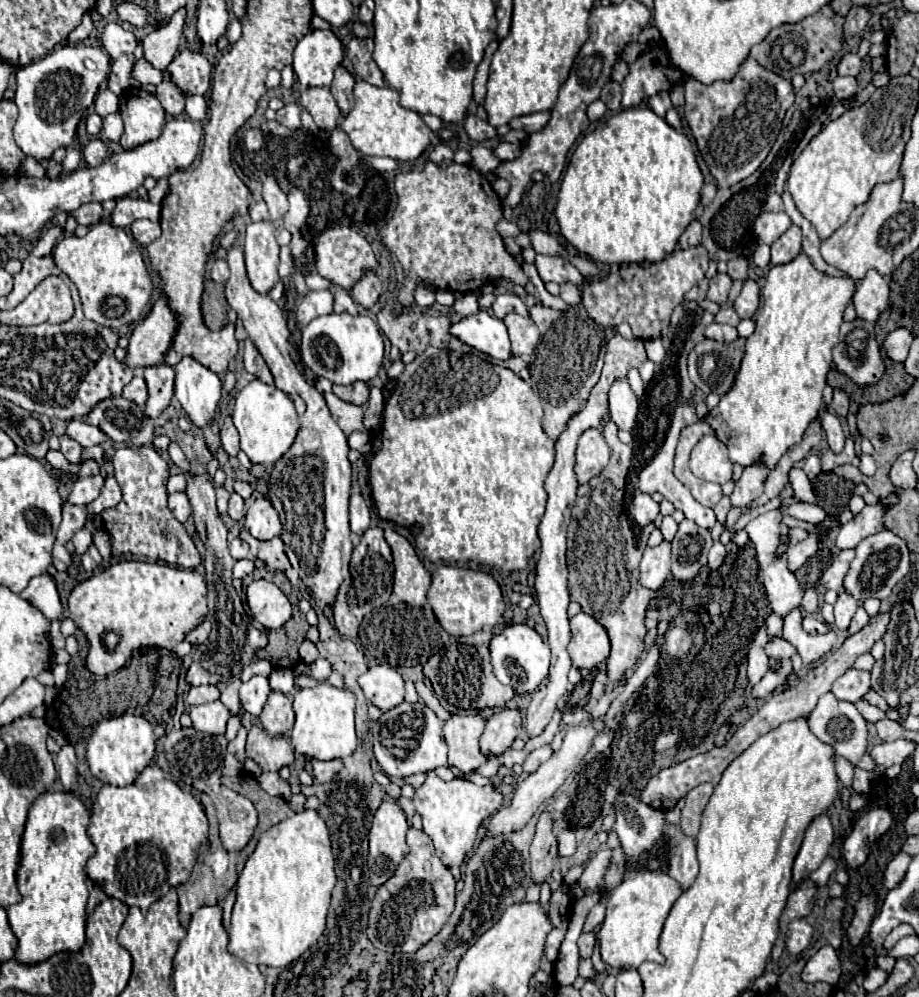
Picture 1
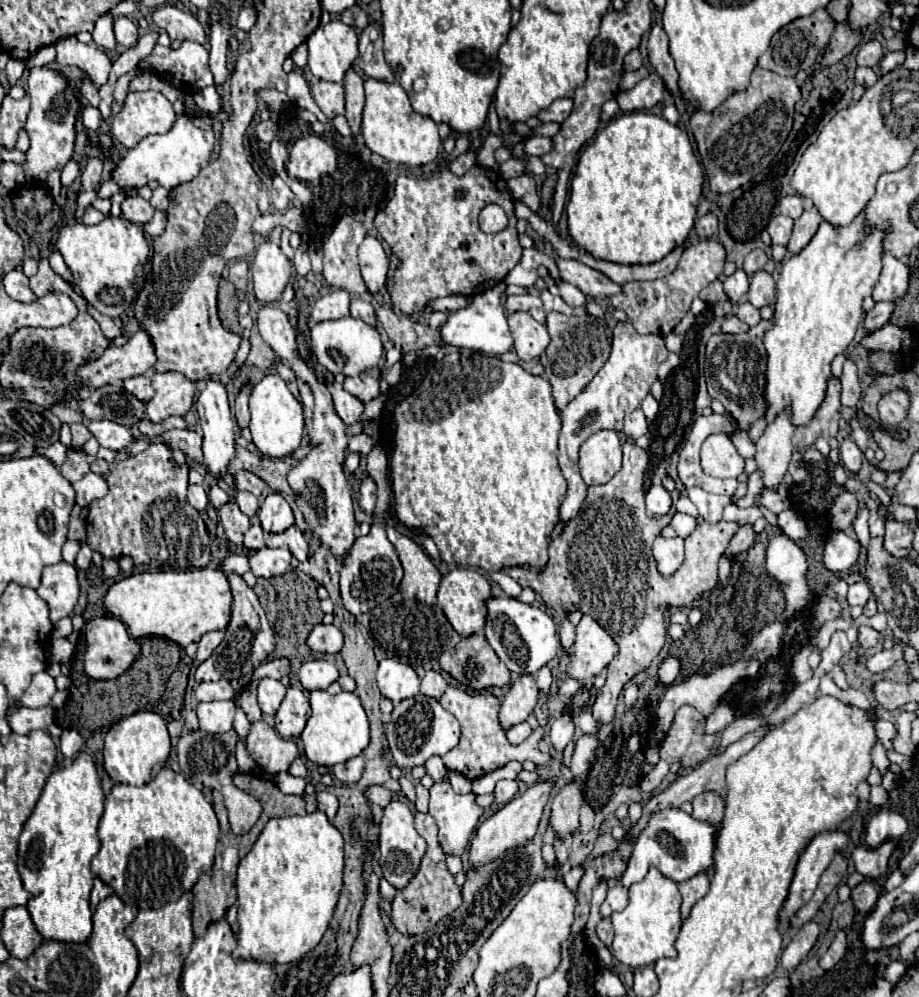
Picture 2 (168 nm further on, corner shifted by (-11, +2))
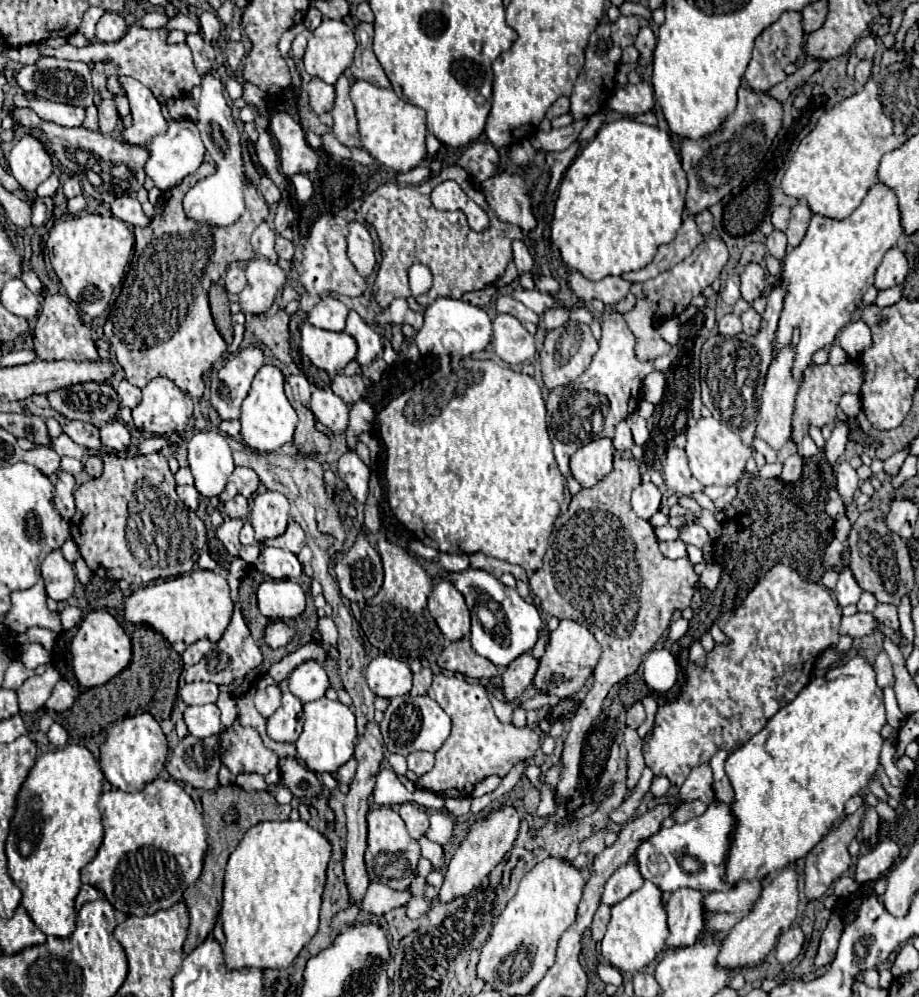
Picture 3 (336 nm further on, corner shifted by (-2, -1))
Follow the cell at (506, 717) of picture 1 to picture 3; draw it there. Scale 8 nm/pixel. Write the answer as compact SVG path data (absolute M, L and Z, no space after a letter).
M530 652L516 658L516 662L510 662L506 672L502 674L502 692L508 702L512 702L532 684L536 668L538 668L538 660Z

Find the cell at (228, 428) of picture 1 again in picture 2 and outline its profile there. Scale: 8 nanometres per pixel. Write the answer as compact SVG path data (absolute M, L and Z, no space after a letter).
M243 387L241 393L239 393L237 399L235 399L235 419L237 419L237 425L239 425L241 429L245 429L245 427L249 425L249 411L247 411L249 393L251 393L251 387Z

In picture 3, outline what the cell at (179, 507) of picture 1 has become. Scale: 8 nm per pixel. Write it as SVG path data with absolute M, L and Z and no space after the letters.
M178 486L176 492L178 492L180 500L182 500L190 510L196 510L196 508L198 508L198 498L200 498L200 494L198 494L198 490L196 490L194 486Z

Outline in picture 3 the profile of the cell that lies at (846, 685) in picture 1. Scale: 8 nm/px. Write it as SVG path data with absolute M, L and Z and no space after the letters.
M878 602L876 608L874 608L874 616L876 616L884 626L898 630L898 612L896 612L896 606L894 606L894 604L882 604L882 602Z

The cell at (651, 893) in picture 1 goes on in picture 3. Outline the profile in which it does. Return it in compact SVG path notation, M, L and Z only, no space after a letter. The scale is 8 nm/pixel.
M646 880L640 890L632 892L628 898L612 906L612 918L606 936L602 938L600 952L614 968L622 972L638 972L640 968L654 962L660 952L666 950L664 944L666 938L668 926L666 926L666 910L662 906L662 892L658 886Z

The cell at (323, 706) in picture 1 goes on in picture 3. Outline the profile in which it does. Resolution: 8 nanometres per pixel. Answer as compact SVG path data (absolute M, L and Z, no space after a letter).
M320 698L314 702L304 704L304 730L296 742L298 758L312 770L312 772L336 772L342 764L346 764L354 754L354 742L358 738L356 734L356 720L348 706L344 706L340 700L328 700Z

